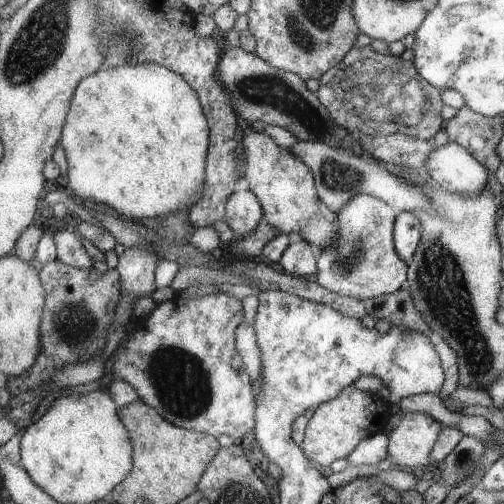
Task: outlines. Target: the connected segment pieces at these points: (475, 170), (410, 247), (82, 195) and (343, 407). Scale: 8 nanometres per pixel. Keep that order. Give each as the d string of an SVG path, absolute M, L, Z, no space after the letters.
M447 142L434 150L428 156L427 167L434 183L445 192L469 198L475 198L487 189L491 178L490 170L474 157L474 152L459 142Z
M398 212L394 224L394 243L403 260L413 258L421 244L421 221L413 212Z
M123 63L84 78L74 94L61 139L69 163L68 194L76 201L101 202L134 221L185 211L206 182L210 123L198 92L175 71L154 64Z
M351 385L342 390L337 399L323 403L315 409L302 448L314 464L327 468L338 458L346 459L368 436L383 433L393 412L389 400Z

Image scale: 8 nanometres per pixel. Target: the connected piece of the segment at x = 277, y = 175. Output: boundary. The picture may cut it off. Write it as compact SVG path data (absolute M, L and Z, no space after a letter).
M247 127L242 140L246 155L244 177L249 188L258 196L267 222L281 233L298 233L303 240L315 246L317 253L329 248L336 239L338 216L320 199L316 178L309 165L289 149L281 148L265 131Z

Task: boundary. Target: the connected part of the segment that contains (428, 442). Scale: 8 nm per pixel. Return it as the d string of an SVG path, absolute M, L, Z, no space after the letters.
M405 413L389 434L388 465L403 468L425 468L435 464L432 452L442 433L443 424L431 415Z

